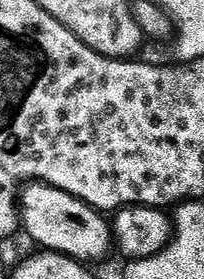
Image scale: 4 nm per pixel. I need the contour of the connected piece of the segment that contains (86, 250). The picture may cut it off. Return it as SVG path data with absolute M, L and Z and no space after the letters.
M31 182L22 189L19 197L19 219L22 231L40 249L70 256L72 260L91 262L99 260L113 248L113 228L105 221L104 213L97 212L85 202L65 194L48 184Z

